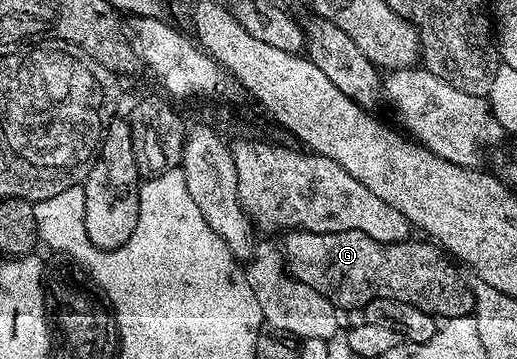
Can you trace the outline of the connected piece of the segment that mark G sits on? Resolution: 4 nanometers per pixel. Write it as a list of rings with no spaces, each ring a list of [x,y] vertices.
[[[286,231],[284,237],[286,240],[280,244],[282,258],[286,260],[286,268],[290,274],[294,275],[300,281],[304,281],[304,285],[316,289],[316,293],[320,293],[324,297],[328,297],[328,301],[332,301],[335,308],[342,307],[358,307],[364,309],[372,301],[377,299],[391,299],[392,301],[404,301],[408,305],[416,305],[416,309],[424,309],[424,313],[437,317],[439,320],[445,321],[452,317],[464,317],[471,314],[474,310],[474,293],[471,284],[462,280],[463,272],[433,242],[422,241],[426,243],[414,243],[415,241],[407,241],[405,243],[378,243],[372,237],[368,237],[362,231],[341,231],[340,233],[312,233],[311,231]]]

